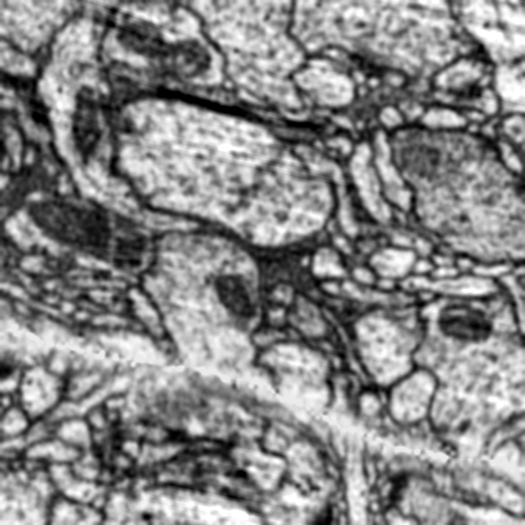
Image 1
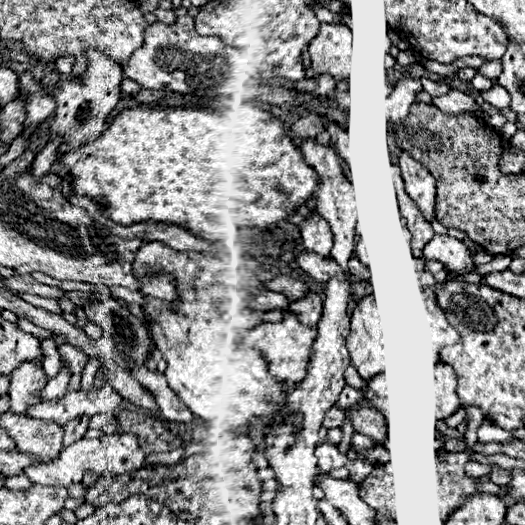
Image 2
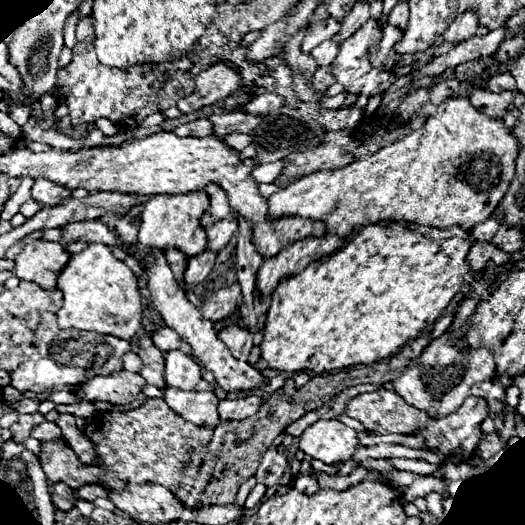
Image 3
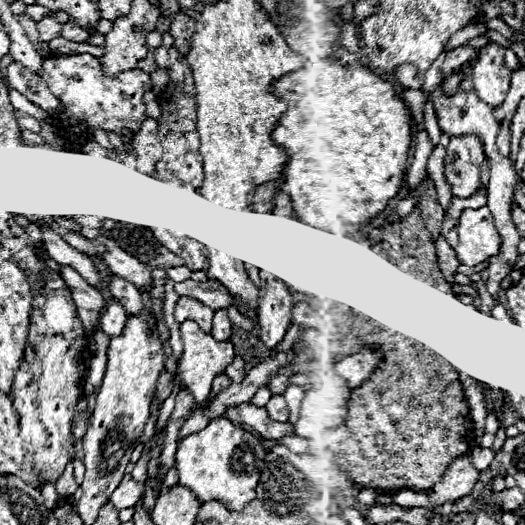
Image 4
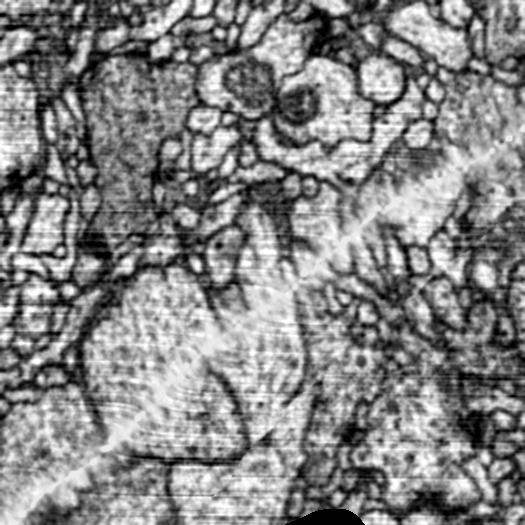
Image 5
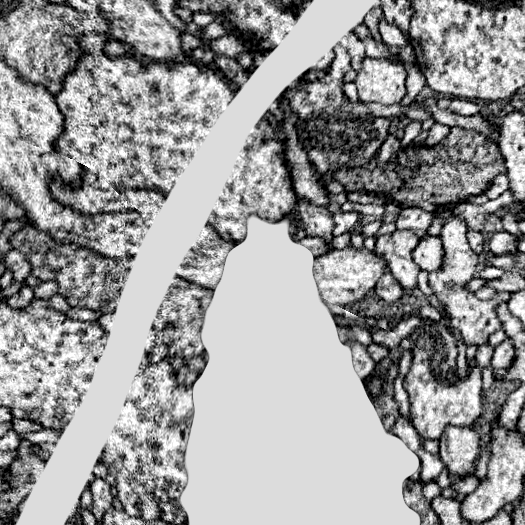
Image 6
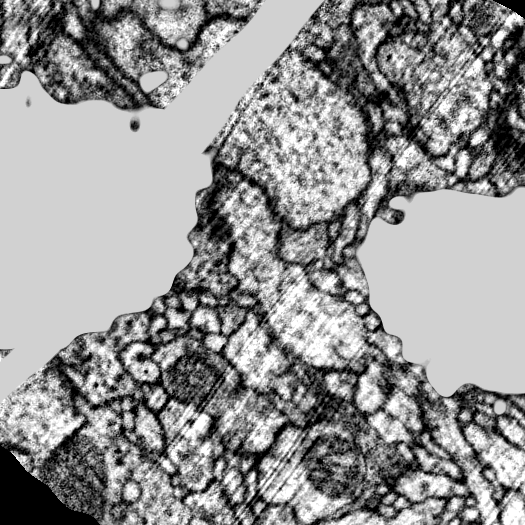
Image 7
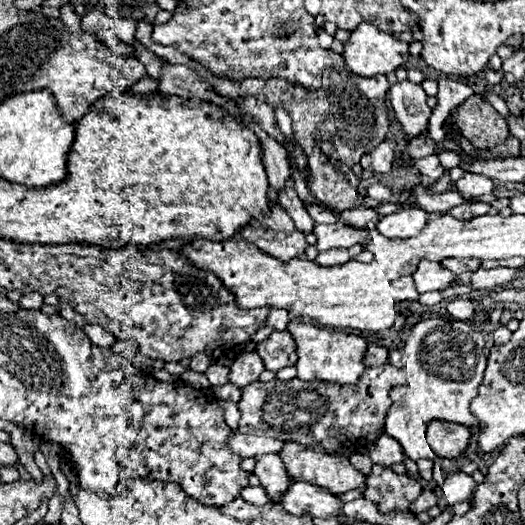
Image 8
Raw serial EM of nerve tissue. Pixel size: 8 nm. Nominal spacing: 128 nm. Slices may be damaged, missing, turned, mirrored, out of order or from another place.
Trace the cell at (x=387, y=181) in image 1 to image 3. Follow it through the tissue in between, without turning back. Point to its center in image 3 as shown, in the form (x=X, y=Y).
(x=197, y=408)

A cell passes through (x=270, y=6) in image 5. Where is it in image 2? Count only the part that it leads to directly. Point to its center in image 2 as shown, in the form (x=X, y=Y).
(x=452, y=252)

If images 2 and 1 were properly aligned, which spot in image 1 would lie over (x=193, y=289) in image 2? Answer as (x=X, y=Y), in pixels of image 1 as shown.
(x=216, y=277)

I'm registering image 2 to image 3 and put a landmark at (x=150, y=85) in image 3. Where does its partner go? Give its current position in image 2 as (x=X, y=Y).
(x=180, y=492)

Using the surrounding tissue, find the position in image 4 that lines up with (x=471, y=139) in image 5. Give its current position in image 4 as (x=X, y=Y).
(x=83, y=516)

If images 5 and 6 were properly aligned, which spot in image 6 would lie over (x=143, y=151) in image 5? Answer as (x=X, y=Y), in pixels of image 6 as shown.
(x=408, y=191)

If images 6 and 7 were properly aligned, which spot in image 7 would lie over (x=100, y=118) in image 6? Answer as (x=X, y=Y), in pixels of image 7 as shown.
(x=258, y=99)

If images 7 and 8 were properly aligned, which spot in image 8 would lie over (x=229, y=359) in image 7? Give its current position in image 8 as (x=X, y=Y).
(x=303, y=376)

